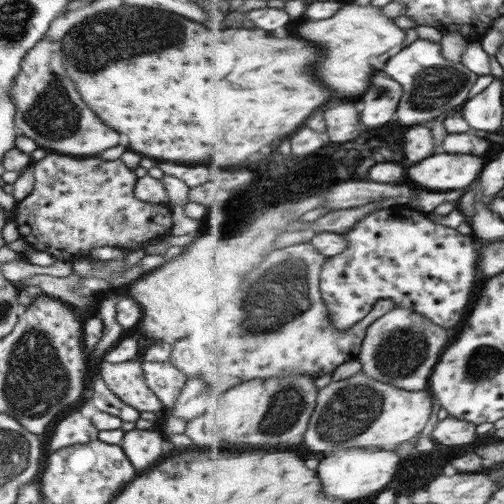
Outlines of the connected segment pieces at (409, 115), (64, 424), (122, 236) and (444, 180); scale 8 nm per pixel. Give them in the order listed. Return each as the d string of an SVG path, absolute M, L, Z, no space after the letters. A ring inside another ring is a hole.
M418 39L381 67L392 78L404 84L405 95L400 104L400 122L406 126L418 126L434 120L448 111L463 108L471 99L470 94L478 82L479 75L466 68L462 62L452 62L443 54L442 44Z
M77 411L56 424L48 448L54 451L76 444L86 444L96 440L98 435L99 430L92 424L91 418L86 418Z
M49 152L39 161L31 162L34 167L34 188L14 208L12 220L16 223L20 237L34 251L47 252L54 258L70 260L90 258L89 252L101 246L137 250L143 242L168 234L172 226L172 209L169 204L154 204L138 200L133 191L137 176L120 160L103 160L99 156L72 157Z
M438 154L410 170L412 180L430 190L462 190L472 186L484 172L486 160L474 154Z

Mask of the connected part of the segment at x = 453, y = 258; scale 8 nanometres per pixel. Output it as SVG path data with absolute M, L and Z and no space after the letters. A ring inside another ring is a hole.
M406 206L388 207L386 209L380 209L370 213L362 220L360 220L352 229L344 233L347 239L350 241L349 249L338 256L329 257L329 261L323 268L323 280L322 289L323 297L327 302L329 309L331 310L331 317L334 326L338 328L338 331L348 331L348 328L352 328L364 320L375 308L378 302L383 299L392 299L397 302L398 307L408 307L409 309L420 311L426 318L432 319L437 325L443 326L450 330L450 328L456 328L458 324L462 324L462 320L466 320L464 316L469 314L474 302L477 300L478 292L480 291L480 284L483 284L485 278L482 276L479 270L479 260L481 257L480 249L476 246L476 240L474 235L464 235L462 232L458 232L456 228L452 228L442 223L436 222L431 219L430 216L426 216L426 213L418 212L418 210L412 210L412 208L406 208Z

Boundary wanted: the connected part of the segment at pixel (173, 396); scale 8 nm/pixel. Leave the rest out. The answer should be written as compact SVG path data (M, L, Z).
M169 360L157 363L143 361L142 370L148 388L162 401L164 409L172 409L188 379L184 372L179 371Z

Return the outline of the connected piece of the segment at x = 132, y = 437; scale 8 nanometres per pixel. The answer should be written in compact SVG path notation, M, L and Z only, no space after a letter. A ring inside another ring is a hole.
M135 428L125 432L120 445L128 460L140 474L140 470L148 470L162 458L162 454L164 454L162 442L164 440L167 440L166 435L157 431Z

